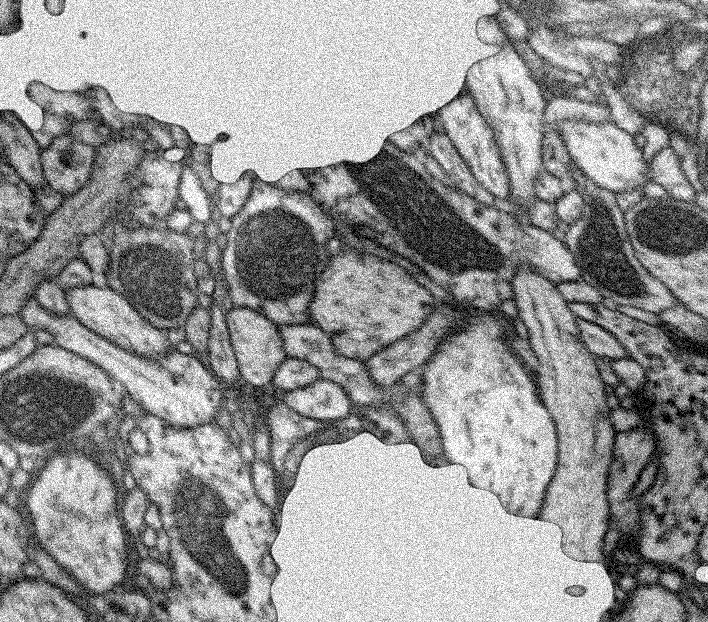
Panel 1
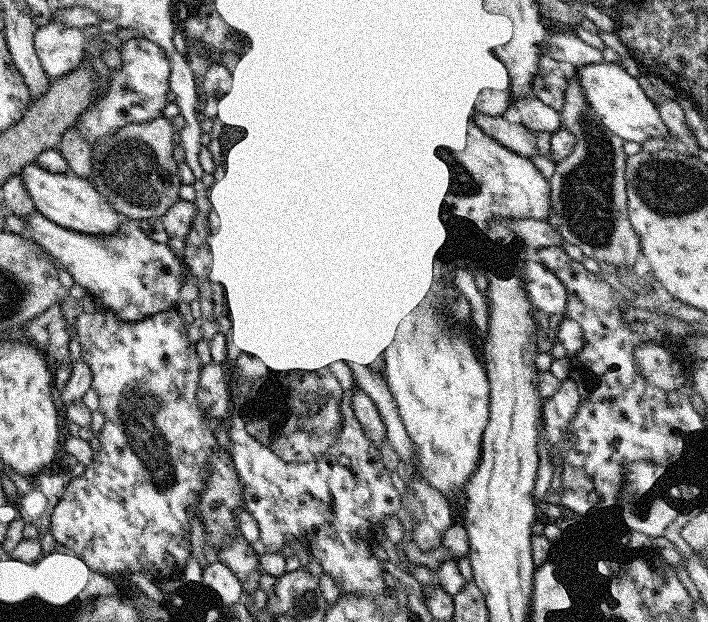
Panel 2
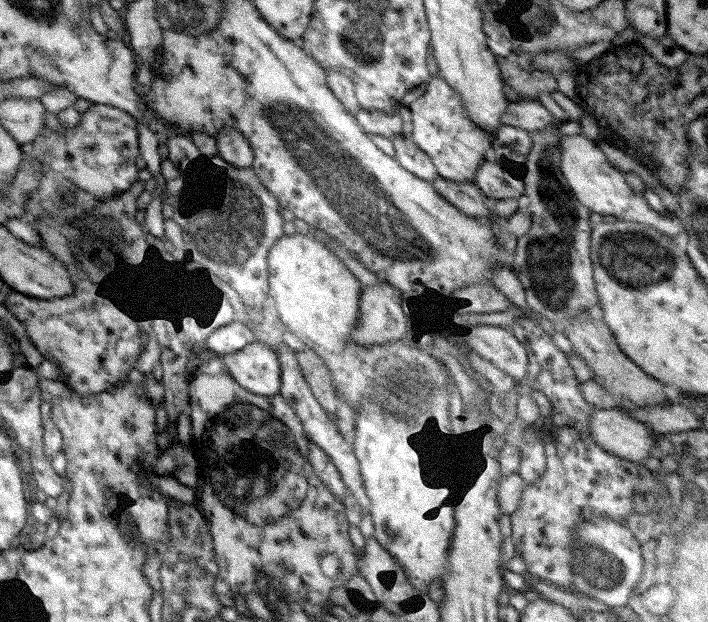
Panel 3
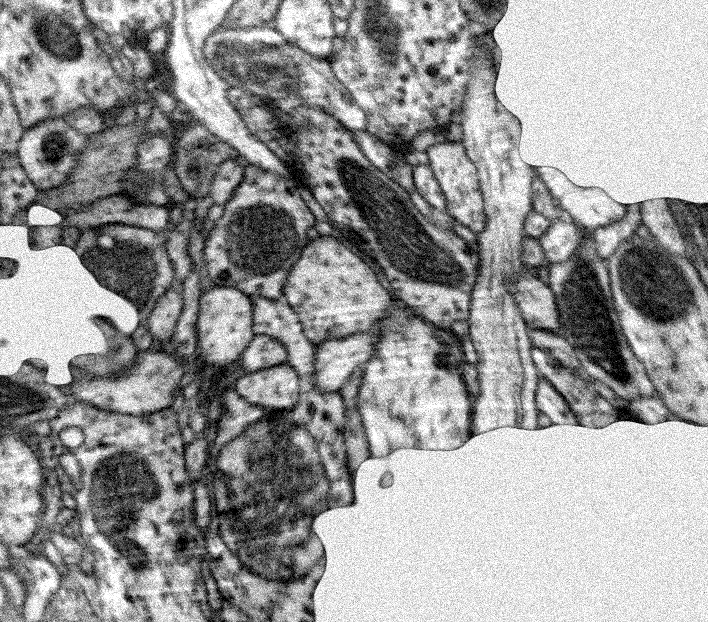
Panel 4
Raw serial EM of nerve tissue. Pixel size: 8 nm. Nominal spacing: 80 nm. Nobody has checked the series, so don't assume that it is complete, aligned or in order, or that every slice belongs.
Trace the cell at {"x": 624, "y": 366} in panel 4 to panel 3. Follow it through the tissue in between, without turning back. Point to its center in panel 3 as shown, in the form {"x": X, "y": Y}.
{"x": 553, "y": 263}

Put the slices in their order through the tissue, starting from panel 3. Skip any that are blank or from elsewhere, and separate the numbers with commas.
3, 2, 1, 4

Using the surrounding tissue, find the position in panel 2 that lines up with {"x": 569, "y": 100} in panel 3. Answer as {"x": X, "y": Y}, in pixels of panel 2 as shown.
{"x": 604, "y": 32}

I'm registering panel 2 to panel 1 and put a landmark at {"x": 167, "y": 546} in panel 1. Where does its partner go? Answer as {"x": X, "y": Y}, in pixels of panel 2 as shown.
{"x": 96, "y": 428}

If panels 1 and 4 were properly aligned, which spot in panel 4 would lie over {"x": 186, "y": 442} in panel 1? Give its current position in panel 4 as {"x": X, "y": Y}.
{"x": 126, "y": 434}

